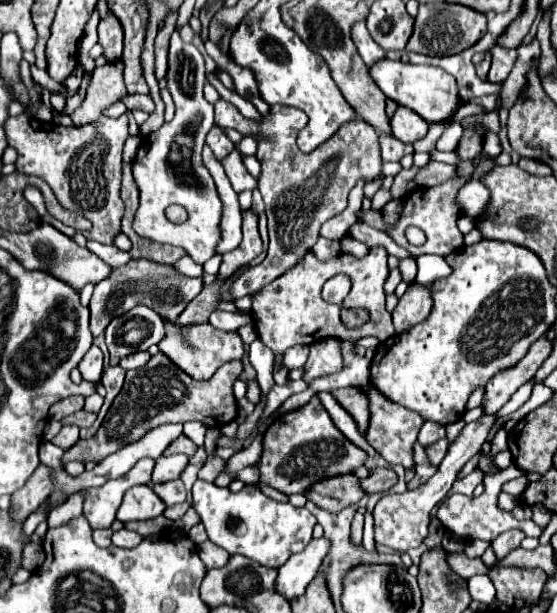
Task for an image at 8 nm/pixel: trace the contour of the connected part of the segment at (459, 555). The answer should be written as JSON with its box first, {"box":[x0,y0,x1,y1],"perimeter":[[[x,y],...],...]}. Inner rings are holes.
{"box":[448,552,492,578],"perimeter":[[[450,552],[448,564],[456,574],[460,574],[464,578],[470,578],[474,574],[488,574],[492,570],[490,566],[486,566],[482,562],[482,558],[468,558],[464,552]]]}

